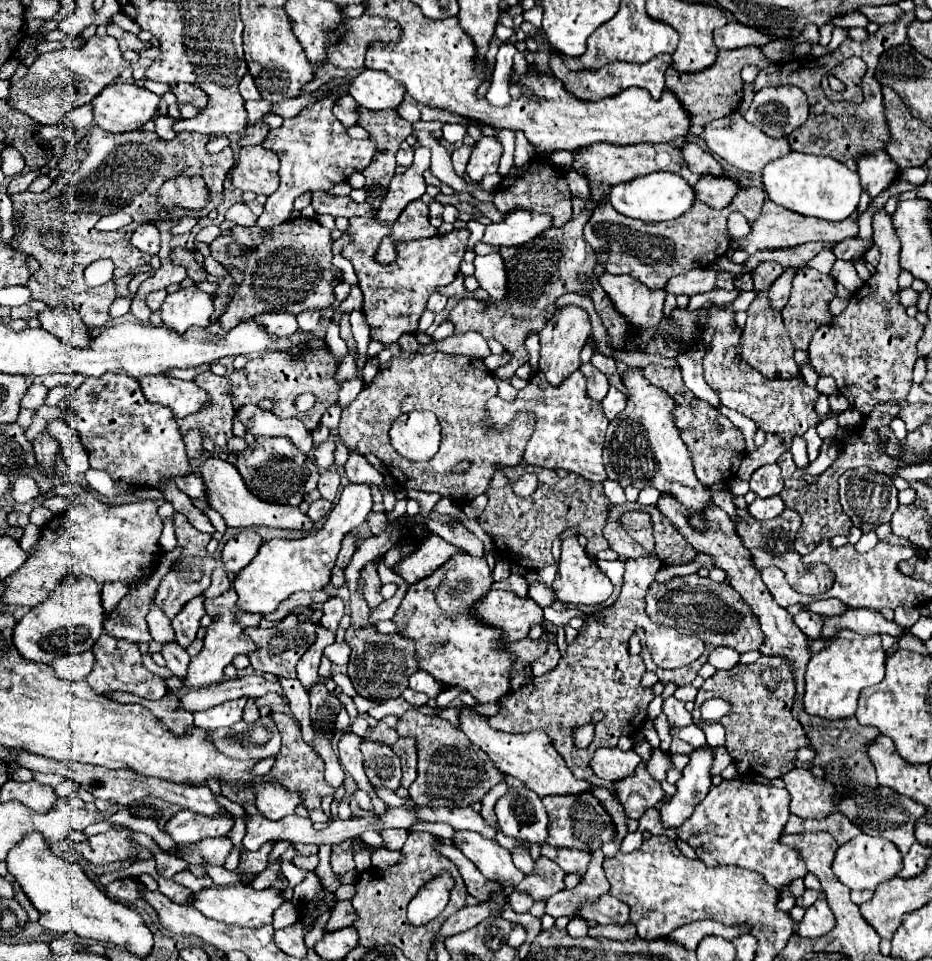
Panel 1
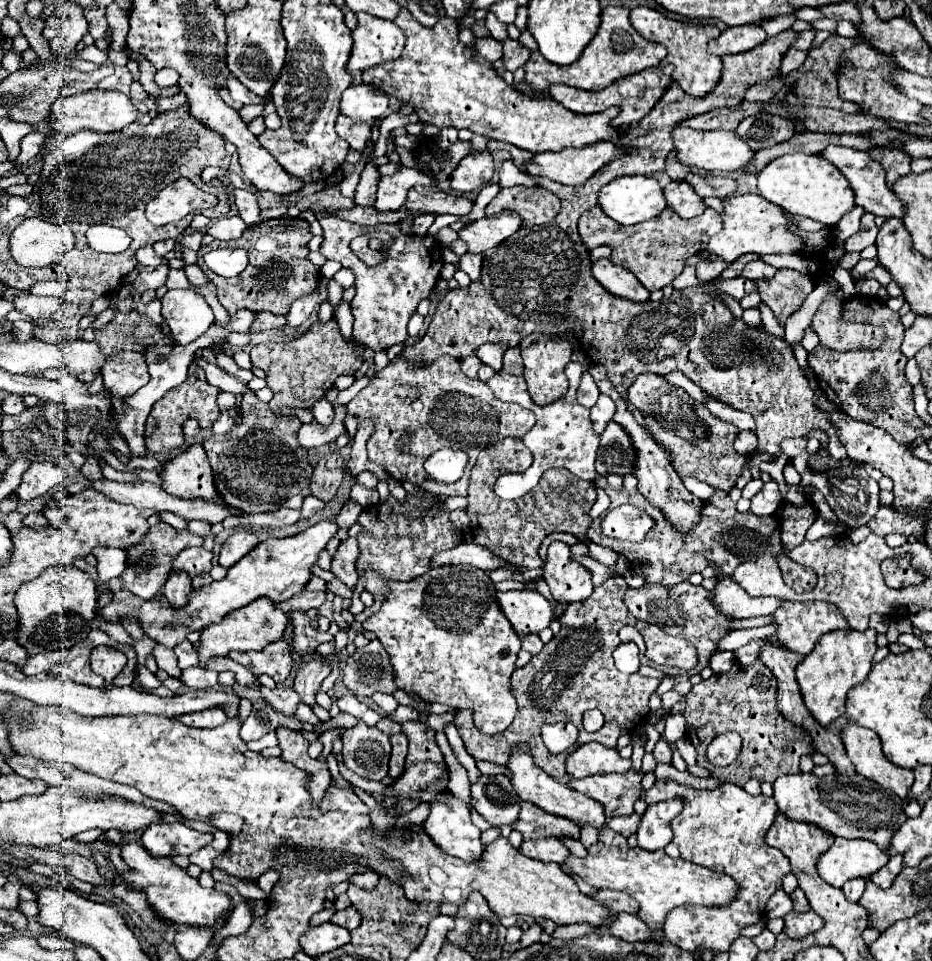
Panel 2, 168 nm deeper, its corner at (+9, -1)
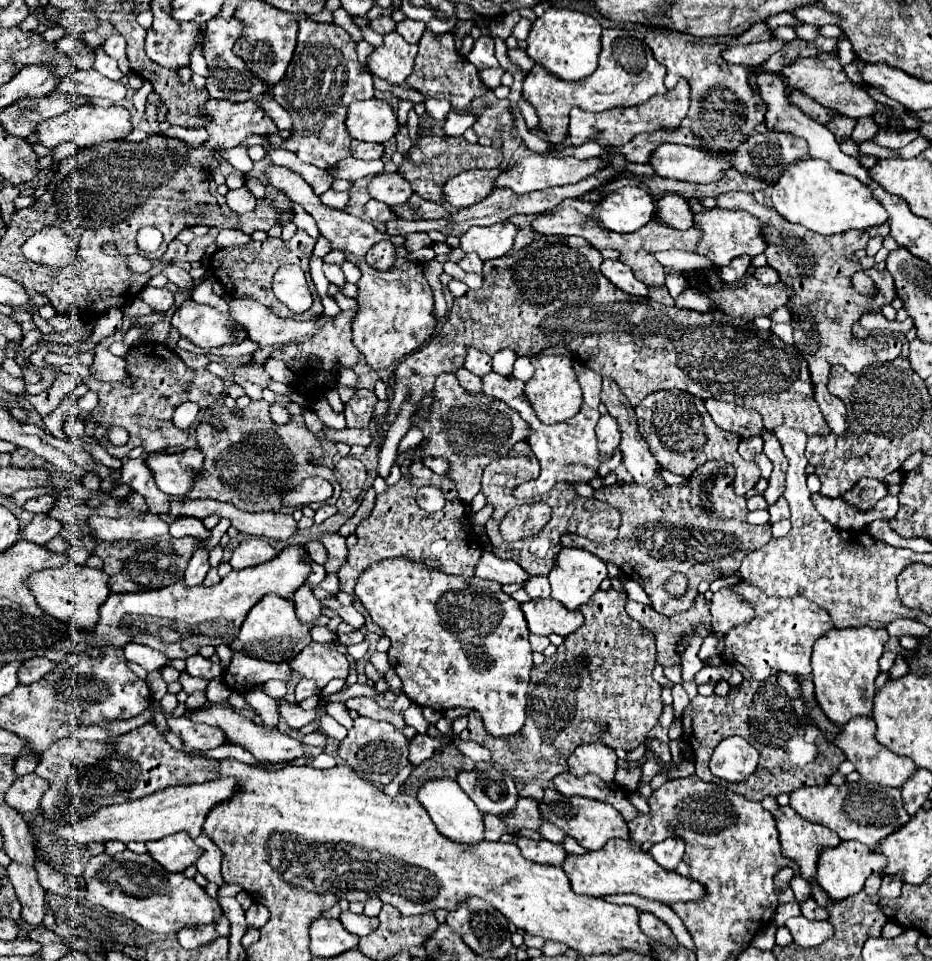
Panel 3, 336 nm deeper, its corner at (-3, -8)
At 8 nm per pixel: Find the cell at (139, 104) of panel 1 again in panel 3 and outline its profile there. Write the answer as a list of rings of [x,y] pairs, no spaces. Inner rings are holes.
[[[79,104],[77,108],[69,108],[69,112],[63,112],[61,116],[49,118],[41,124],[37,124],[37,138],[39,144],[47,146],[47,148],[55,148],[59,144],[65,142],[73,142],[81,148],[89,148],[89,146],[97,146],[101,142],[109,142],[109,140],[119,140],[123,136],[127,136],[131,132],[131,120],[129,120],[129,110],[123,106],[109,106],[109,108],[99,108],[99,106],[91,106],[91,104]]]

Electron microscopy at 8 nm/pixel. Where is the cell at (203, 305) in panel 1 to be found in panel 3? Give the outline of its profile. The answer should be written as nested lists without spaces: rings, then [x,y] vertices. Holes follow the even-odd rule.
[[[191,298],[175,310],[169,322],[181,332],[181,336],[189,338],[195,346],[203,350],[213,346],[241,344],[247,338],[245,328],[237,326],[237,330],[231,334],[231,320],[225,314],[217,312],[211,306],[197,304]]]

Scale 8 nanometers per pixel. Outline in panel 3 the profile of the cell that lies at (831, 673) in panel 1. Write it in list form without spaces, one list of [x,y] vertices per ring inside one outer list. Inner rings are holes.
[[[845,628],[829,630],[827,636],[821,636],[813,646],[811,668],[813,668],[813,686],[815,700],[825,712],[825,716],[843,726],[849,718],[871,716],[873,696],[875,696],[875,678],[879,674],[879,658],[885,650],[889,634],[885,630],[873,628]]]

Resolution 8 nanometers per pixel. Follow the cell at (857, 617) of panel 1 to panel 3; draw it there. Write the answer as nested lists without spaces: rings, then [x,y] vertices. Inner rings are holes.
[[[739,580],[733,586],[733,592],[739,594],[747,604],[753,606],[755,616],[751,622],[739,624],[725,634],[725,648],[721,658],[737,668],[745,680],[767,680],[773,674],[785,672],[801,678],[811,676],[811,648],[825,632],[833,628],[829,614],[803,596],[793,598],[773,598],[765,596],[755,584]]]

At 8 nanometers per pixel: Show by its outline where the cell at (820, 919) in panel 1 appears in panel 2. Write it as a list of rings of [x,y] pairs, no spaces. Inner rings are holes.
[[[789,911],[785,917],[785,933],[793,939],[801,939],[801,937],[807,937],[809,933],[821,929],[823,921],[821,917],[817,917],[817,913],[813,911],[807,911],[807,913],[797,913],[797,911]]]

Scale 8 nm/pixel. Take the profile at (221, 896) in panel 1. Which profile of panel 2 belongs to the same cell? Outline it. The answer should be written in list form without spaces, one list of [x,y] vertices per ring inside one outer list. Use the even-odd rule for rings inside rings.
[[[125,843],[121,849],[121,857],[133,869],[127,875],[119,875],[125,883],[133,885],[147,893],[151,907],[167,921],[177,925],[207,925],[213,927],[217,919],[233,909],[231,895],[217,889],[203,889],[195,877],[191,877],[185,869],[175,867],[169,857],[153,857],[143,845],[139,843]]]

